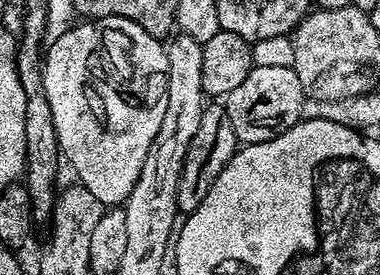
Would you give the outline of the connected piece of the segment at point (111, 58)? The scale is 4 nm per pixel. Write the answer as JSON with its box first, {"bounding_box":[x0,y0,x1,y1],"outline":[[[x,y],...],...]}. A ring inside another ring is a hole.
{"bounding_box":[42,17,168,207],"outline":[[[99,17],[95,21],[86,19],[81,23],[73,24],[68,31],[64,32],[64,35],[51,40],[49,46],[50,50],[48,48],[45,50],[42,62],[42,82],[48,99],[48,107],[52,107],[52,123],[56,127],[56,139],[61,156],[64,158],[65,164],[67,161],[74,168],[74,173],[78,176],[75,177],[77,184],[87,188],[102,205],[105,207],[121,206],[128,199],[136,179],[140,179],[144,159],[148,159],[148,151],[156,139],[156,131],[160,131],[160,123],[164,123],[164,111],[168,107],[168,55],[166,54],[166,45],[159,38],[148,35],[148,31],[144,31],[144,27],[140,27],[140,23],[132,23],[132,19]]]}

